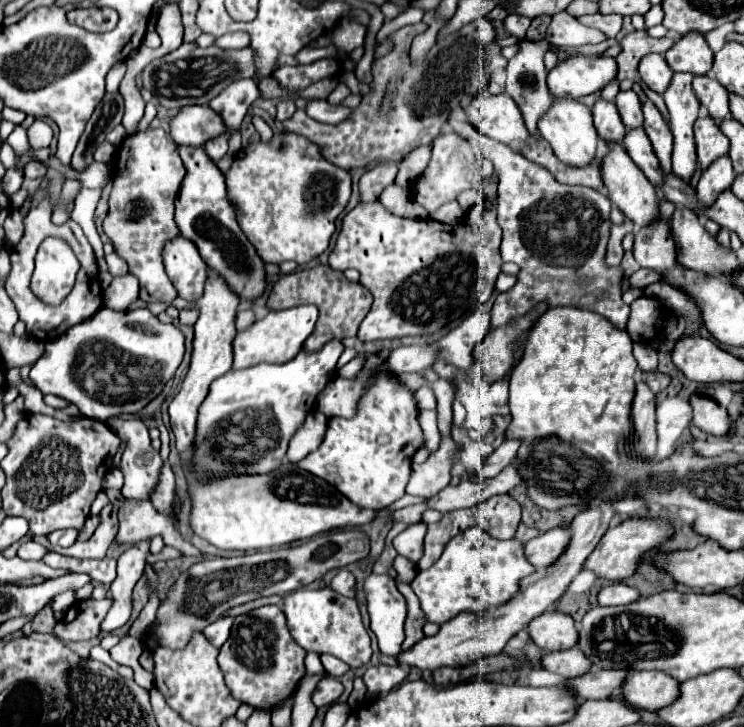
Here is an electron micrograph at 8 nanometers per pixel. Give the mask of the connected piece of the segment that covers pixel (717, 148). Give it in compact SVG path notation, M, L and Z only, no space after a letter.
M700 116L694 124L696 152L702 170L706 170L716 158L728 154L726 136L720 132L716 122L710 122L710 116Z

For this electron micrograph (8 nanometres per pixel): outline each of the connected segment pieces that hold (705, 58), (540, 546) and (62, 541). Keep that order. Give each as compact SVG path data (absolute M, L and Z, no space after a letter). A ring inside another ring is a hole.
M698 32L684 34L664 58L674 72L688 72L692 76L704 76L712 68L712 50Z
M552 528L526 542L526 558L534 568L552 566L568 548L572 532L568 528Z
M56 530L54 534L50 534L50 542L68 548L68 546L72 546L72 544L76 542L78 532L80 532L80 530Z

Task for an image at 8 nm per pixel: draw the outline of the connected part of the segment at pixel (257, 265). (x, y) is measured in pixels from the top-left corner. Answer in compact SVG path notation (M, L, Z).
M178 146L178 154L186 168L186 176L176 198L176 224L180 228L180 234L196 244L204 262L216 274L220 274L242 300L258 298L266 286L264 262L262 258L258 258L256 250L250 246L248 238L236 222L234 208L226 198L224 174L214 162L210 162L204 146Z

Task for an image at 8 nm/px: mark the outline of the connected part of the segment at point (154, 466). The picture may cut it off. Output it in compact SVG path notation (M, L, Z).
M112 420L112 426L116 426L118 436L126 444L120 462L124 474L124 486L120 492L124 498L148 500L162 468L160 454L150 446L148 426L140 420Z

